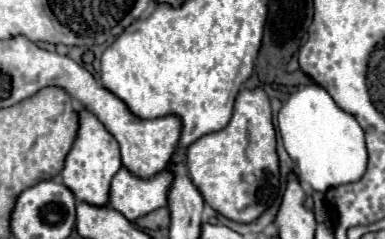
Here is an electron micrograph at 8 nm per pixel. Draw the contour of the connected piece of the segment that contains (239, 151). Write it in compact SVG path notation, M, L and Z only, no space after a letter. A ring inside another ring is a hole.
M242 88L236 96L234 114L226 128L212 132L210 136L202 136L196 142L192 142L186 150L186 166L192 178L192 184L202 194L204 202L212 206L222 216L234 220L234 222L254 222L258 216L264 214L264 210L276 200L280 192L280 164L276 154L276 136L270 116L270 100L266 92L258 88Z

